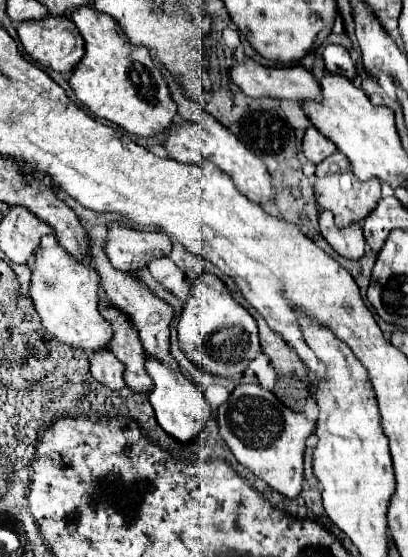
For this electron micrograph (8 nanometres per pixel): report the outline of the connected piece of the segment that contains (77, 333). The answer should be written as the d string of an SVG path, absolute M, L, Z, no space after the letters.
M53 234L41 240L41 248L35 252L35 270L29 294L45 330L57 342L71 348L81 348L87 354L107 350L113 338L113 328L99 314L97 288L99 276L95 276L95 270L75 264L75 260L71 260L67 252L59 248L59 242L53 238Z

